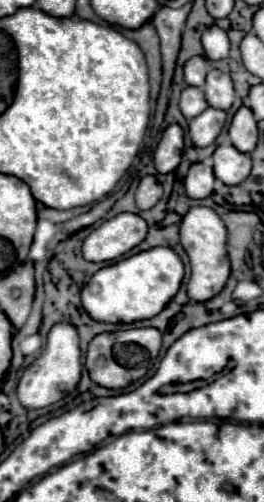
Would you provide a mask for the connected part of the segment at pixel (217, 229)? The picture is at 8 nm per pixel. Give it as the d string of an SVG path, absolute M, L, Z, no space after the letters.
M194 206L180 222L180 244L186 250L192 266L188 296L196 302L206 302L220 294L226 280L230 278L230 260L226 252L226 226L222 218L206 206Z

